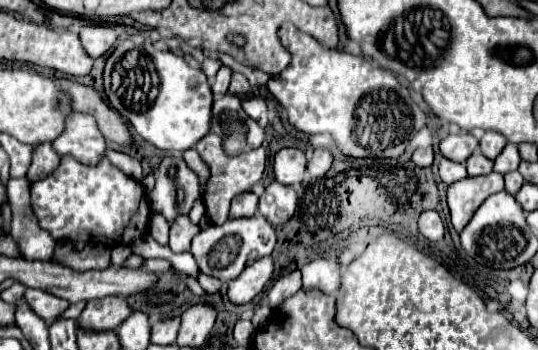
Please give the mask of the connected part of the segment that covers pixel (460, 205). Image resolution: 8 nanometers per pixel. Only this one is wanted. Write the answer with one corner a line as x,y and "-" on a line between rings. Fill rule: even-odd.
489,173
483,177
467,177
453,185
449,185
447,191
447,203
451,209
451,223
457,233
463,231
463,227
469,223
477,207
493,193
499,193
503,189
503,175

